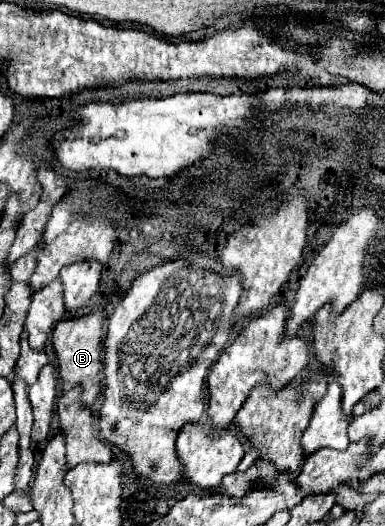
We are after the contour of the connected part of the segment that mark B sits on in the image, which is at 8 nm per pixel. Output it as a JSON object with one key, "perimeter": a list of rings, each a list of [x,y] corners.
{"perimeter":[[[103,312],[79,316],[79,318],[65,318],[53,330],[53,346],[55,346],[57,358],[59,358],[59,376],[69,386],[83,384],[81,400],[83,400],[83,404],[89,404],[89,406],[97,402],[97,396],[103,386],[101,370],[103,370],[103,338],[105,338],[103,326],[105,326],[105,320],[107,320],[107,316]]]}

